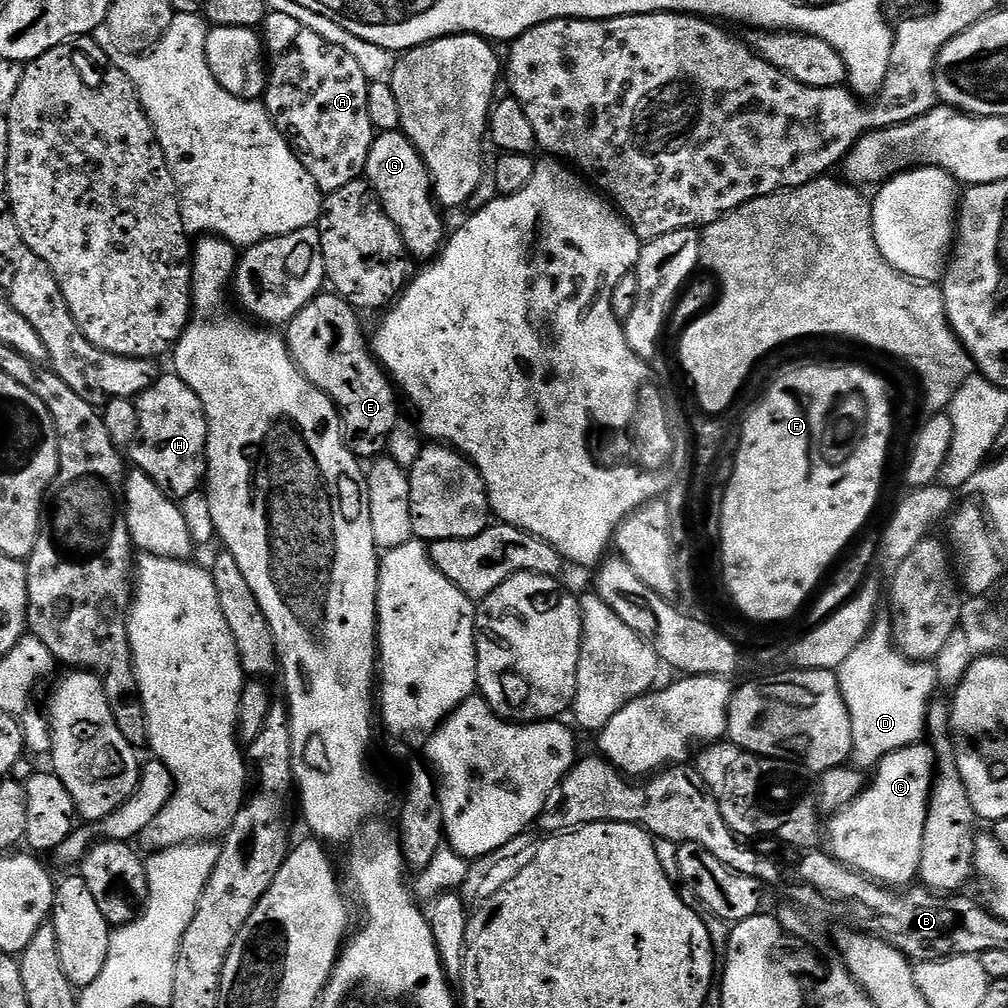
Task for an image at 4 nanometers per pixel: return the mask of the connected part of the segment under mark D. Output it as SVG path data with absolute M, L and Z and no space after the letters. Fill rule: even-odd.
M876 618L854 654L838 670L840 689L852 727L851 763L861 770L875 769L886 754L925 739L928 706L937 691L936 669L923 660L904 656L892 639L891 619Z

